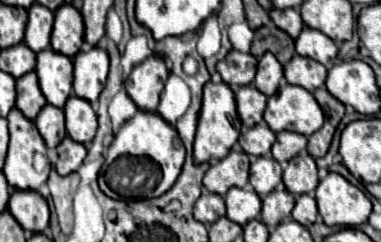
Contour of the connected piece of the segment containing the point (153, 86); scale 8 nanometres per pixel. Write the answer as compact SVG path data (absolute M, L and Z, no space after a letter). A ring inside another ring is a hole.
M150 55L132 69L126 79L126 91L138 107L146 111L156 111L166 79L168 67L164 59L158 55Z

